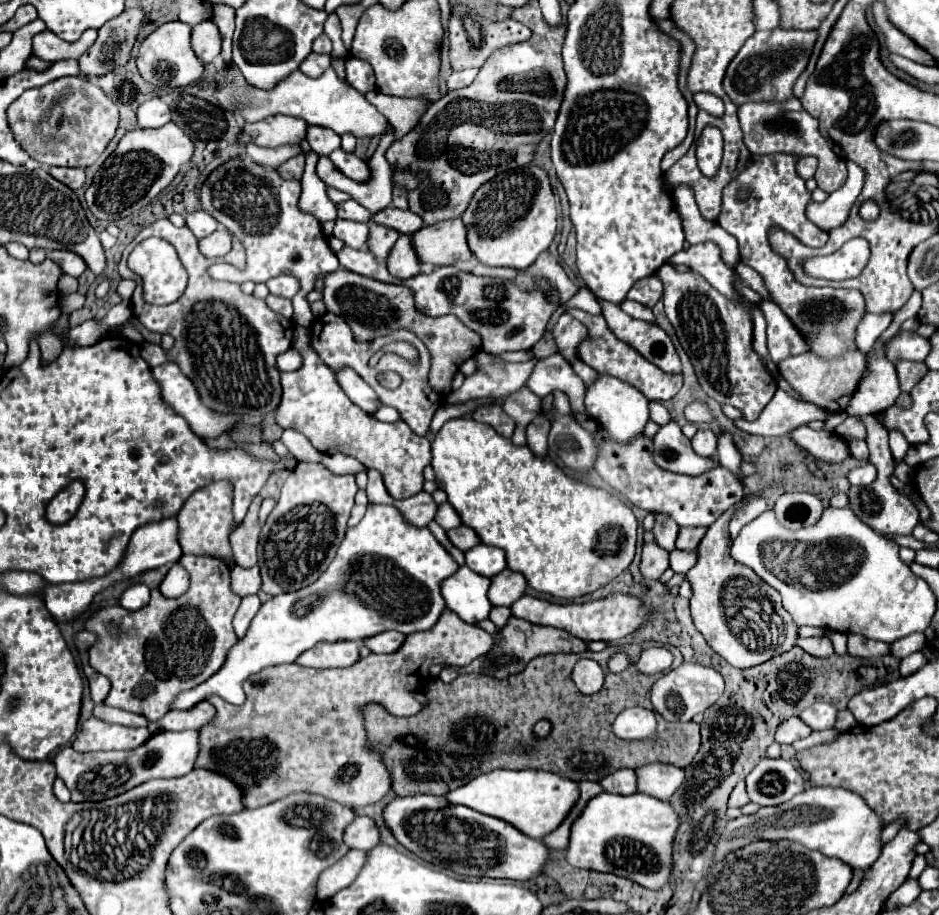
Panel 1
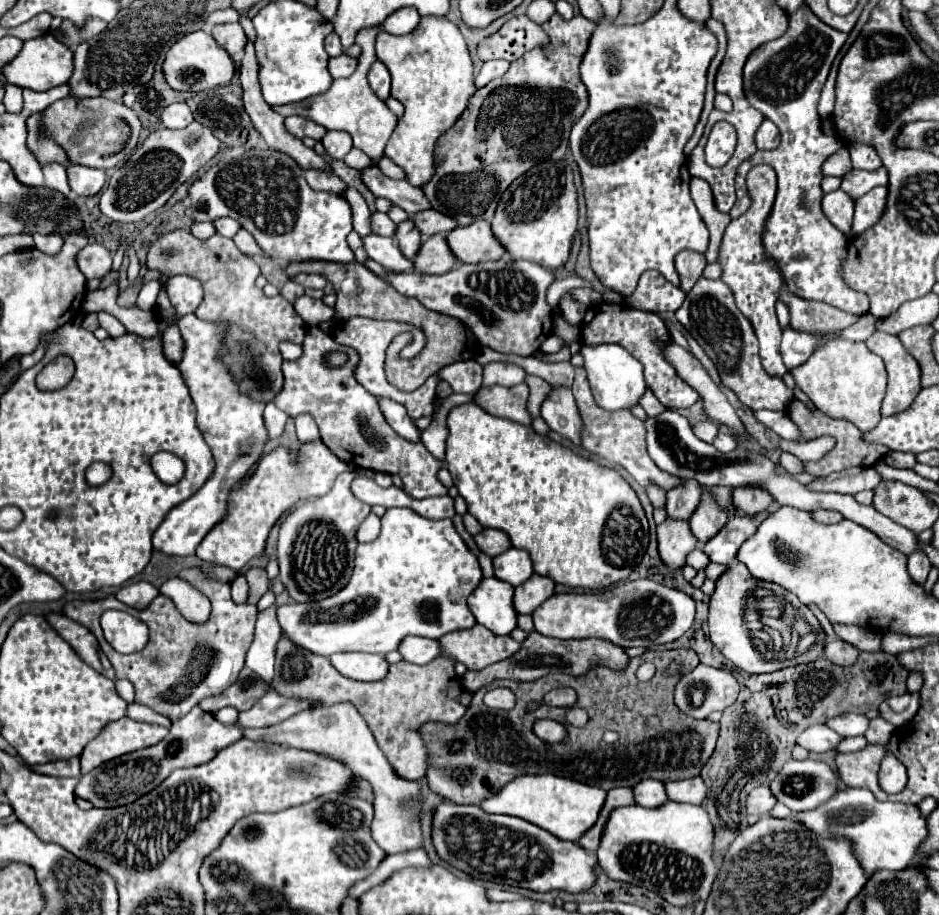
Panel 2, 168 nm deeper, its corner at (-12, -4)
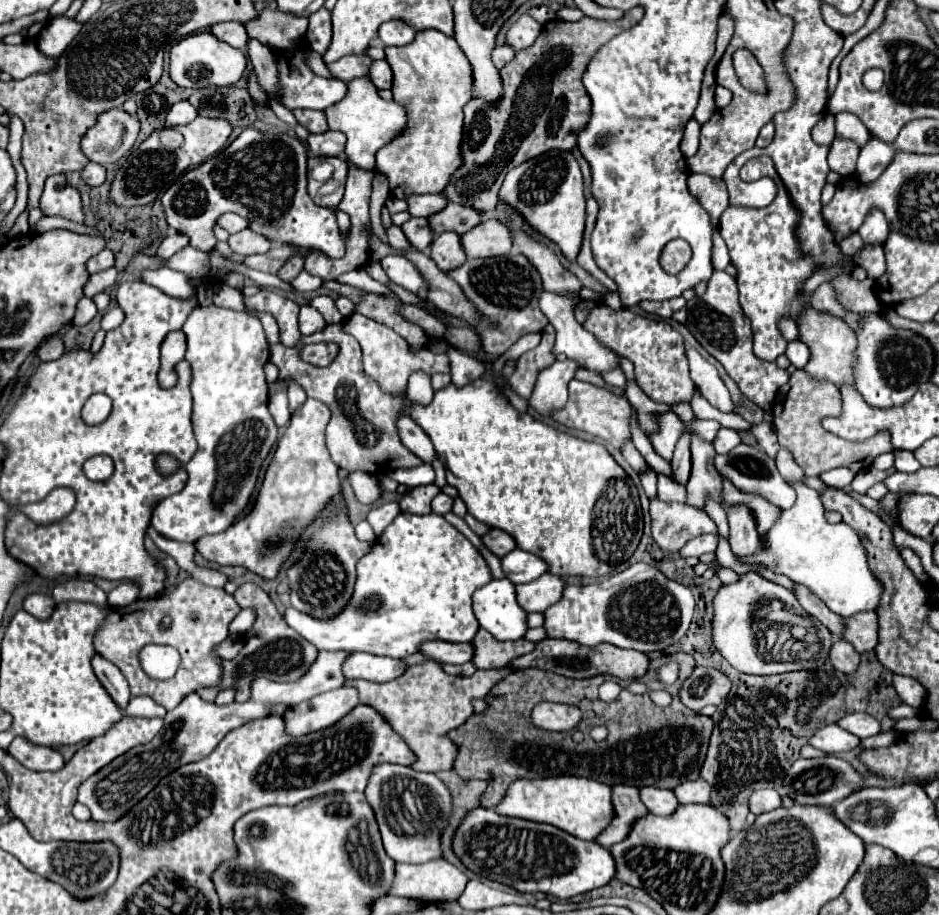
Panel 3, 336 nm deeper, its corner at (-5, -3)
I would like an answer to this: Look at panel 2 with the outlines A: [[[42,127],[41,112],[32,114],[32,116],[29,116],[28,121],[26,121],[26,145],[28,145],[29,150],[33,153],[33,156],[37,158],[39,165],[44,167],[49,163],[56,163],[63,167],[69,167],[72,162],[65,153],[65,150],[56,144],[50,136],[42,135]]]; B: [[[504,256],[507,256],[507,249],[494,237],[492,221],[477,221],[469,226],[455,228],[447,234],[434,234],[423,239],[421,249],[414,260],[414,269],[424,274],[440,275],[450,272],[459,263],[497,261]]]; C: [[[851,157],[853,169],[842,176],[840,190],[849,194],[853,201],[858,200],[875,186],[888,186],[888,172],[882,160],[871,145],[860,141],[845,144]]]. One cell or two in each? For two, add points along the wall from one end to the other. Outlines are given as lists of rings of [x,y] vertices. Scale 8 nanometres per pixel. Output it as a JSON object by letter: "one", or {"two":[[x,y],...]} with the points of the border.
{"A":"one","B":{"two":[[446,234],[448,246],[459,262]]},"C":{"two":[[881,164],[879,167],[871,170],[853,169]]}}

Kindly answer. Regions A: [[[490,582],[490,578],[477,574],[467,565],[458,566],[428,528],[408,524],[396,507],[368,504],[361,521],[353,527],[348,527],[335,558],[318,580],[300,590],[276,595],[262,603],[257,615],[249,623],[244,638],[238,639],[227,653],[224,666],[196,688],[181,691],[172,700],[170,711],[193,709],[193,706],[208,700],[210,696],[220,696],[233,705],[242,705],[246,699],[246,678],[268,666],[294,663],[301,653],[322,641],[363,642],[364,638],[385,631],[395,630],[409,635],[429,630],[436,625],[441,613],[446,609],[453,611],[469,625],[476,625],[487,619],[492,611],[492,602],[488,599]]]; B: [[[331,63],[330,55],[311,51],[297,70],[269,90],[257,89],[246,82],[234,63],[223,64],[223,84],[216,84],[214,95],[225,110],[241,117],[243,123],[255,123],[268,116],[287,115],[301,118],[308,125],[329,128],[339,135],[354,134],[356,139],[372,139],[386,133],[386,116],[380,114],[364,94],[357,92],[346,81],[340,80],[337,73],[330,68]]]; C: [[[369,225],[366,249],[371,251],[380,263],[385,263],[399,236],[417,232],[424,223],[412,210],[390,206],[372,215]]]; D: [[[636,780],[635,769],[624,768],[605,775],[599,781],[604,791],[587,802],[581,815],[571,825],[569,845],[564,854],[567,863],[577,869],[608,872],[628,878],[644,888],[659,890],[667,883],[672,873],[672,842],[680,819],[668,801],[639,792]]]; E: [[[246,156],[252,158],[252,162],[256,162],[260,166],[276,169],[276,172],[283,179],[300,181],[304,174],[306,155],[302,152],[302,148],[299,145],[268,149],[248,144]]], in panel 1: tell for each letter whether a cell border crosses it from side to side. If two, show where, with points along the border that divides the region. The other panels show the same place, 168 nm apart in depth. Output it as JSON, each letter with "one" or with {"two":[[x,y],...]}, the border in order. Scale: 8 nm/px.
{"A":{"two":[[460,567],[448,575],[439,585],[446,608]]},"B":{"two":[[330,68],[317,77],[311,77],[298,69]]},"C":{"two":[[371,222],[391,227],[400,234]]},"D":{"two":[[603,791],[624,795],[637,791]]},"E":{"two":[[302,153],[290,157],[275,168]]}}

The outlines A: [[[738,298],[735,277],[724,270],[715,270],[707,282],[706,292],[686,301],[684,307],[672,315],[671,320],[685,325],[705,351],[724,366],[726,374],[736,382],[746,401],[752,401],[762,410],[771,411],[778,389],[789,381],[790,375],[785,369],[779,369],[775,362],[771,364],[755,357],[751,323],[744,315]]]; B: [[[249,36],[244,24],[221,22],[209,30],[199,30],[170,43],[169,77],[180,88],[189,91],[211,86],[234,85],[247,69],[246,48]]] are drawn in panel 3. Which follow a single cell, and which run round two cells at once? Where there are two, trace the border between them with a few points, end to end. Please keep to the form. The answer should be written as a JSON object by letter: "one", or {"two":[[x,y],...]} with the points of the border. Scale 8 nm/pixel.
{"A":"one","B":{"two":[[209,29],[223,42],[245,51]]}}

